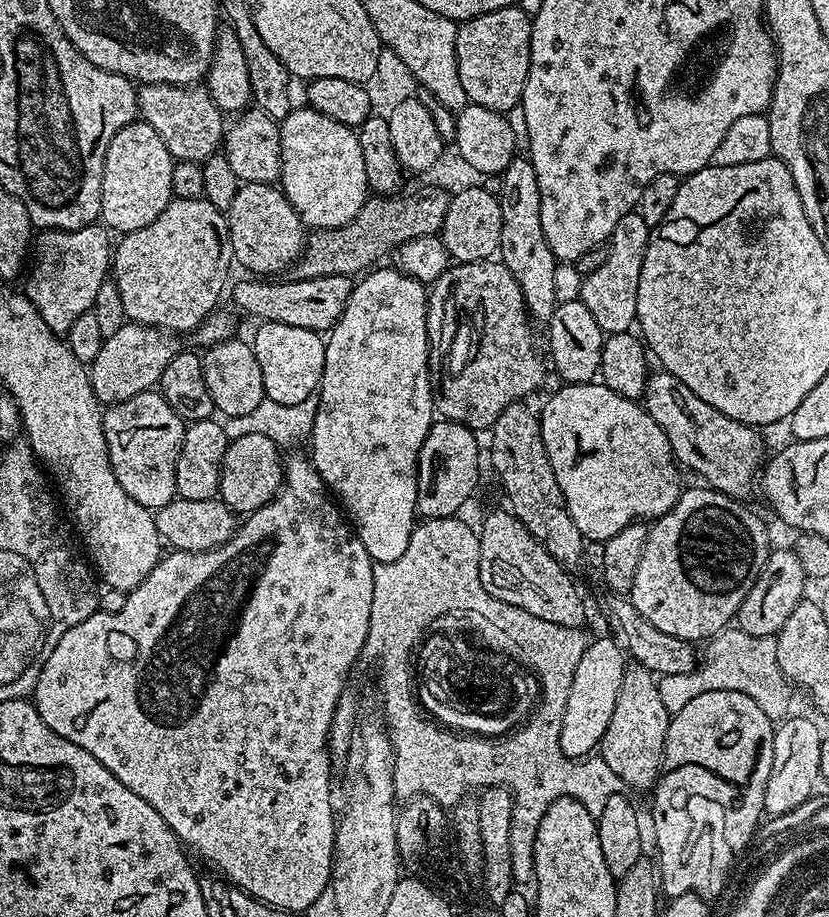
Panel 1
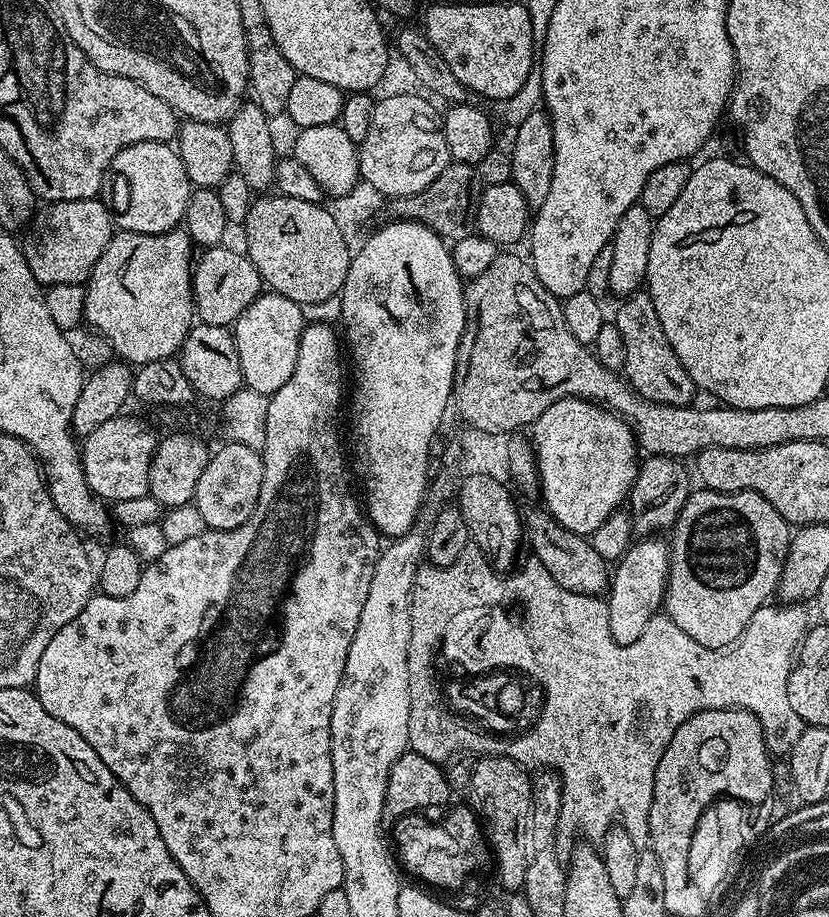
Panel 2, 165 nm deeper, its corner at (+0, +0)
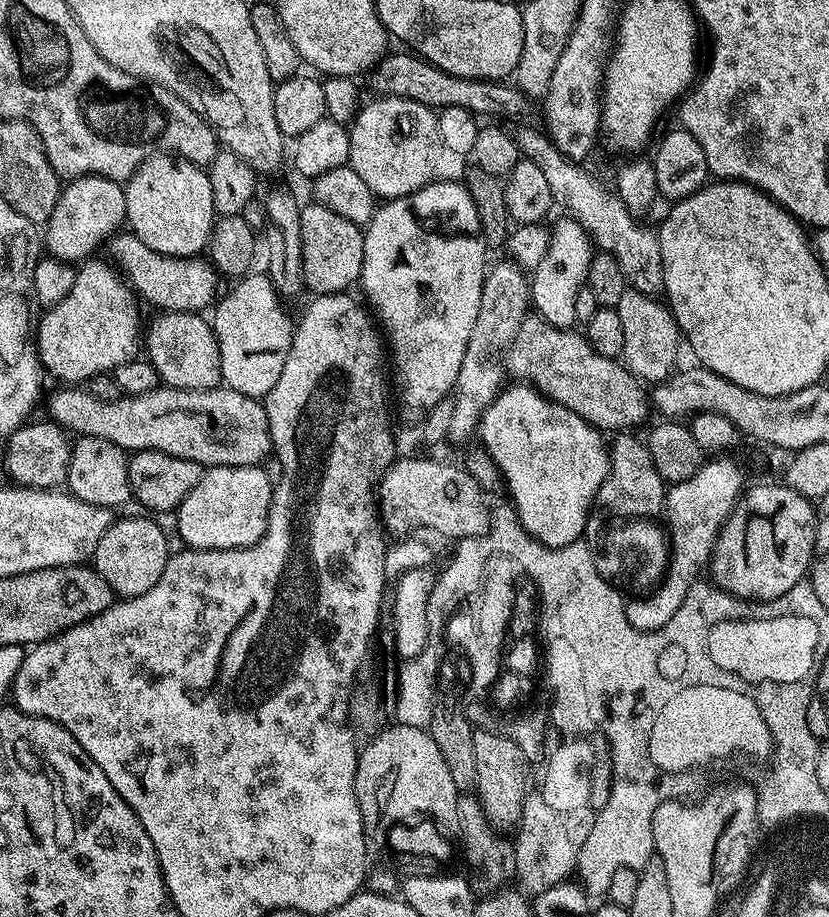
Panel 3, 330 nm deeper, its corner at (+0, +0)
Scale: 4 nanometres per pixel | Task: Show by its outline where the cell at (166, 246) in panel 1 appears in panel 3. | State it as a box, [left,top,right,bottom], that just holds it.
[34,259,142,382]

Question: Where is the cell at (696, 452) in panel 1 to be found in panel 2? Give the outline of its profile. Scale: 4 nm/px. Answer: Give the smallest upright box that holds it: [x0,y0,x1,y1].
[614,290,698,406]

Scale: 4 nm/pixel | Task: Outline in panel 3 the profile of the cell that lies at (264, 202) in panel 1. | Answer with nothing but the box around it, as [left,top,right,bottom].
[300,202,364,294]

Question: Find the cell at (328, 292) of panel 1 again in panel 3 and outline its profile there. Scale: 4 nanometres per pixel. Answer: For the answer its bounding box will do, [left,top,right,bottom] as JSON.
[110,234,218,313]

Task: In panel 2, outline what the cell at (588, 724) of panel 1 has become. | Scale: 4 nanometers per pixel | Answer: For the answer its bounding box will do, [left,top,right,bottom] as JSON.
[606,535,670,644]

